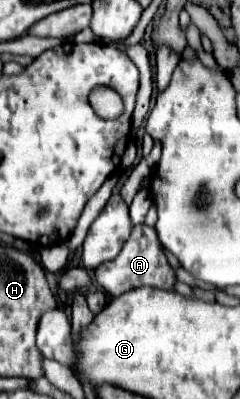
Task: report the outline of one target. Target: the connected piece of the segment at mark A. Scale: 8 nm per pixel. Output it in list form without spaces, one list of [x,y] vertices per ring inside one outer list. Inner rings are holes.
[[[134,226],[132,234],[126,240],[126,244],[122,246],[120,254],[114,260],[104,262],[102,266],[96,268],[96,282],[110,296],[120,296],[138,286],[154,286],[154,288],[164,288],[164,290],[174,292],[176,274],[164,256],[162,244],[156,238],[156,230],[150,226]]]

